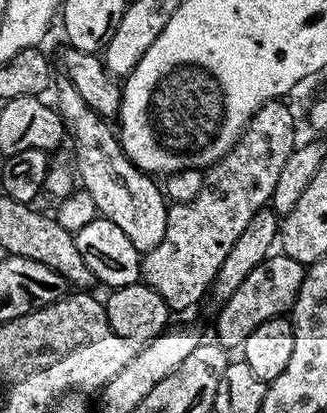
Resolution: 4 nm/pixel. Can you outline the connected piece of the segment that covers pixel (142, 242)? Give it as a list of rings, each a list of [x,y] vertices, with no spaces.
[[[60,79],[55,82],[54,93],[55,89],[55,108],[64,119],[64,128],[70,136],[70,143],[72,141],[76,147],[77,163],[74,164],[74,169],[78,174],[79,184],[80,181],[84,184],[84,189],[96,208],[95,212],[110,219],[110,223],[115,223],[142,255],[154,251],[154,247],[162,243],[162,235],[166,235],[169,202],[163,188],[157,182],[155,185],[152,182],[155,180],[142,172],[124,154],[120,148],[117,130],[113,126],[111,129],[108,126],[111,124],[88,106],[86,99],[78,95],[78,87],[74,87],[74,83]]]

